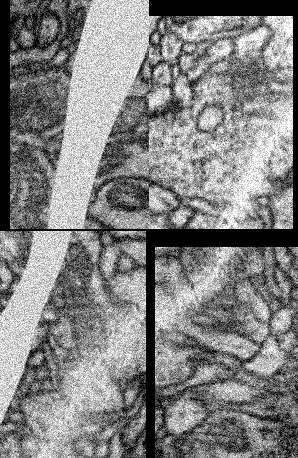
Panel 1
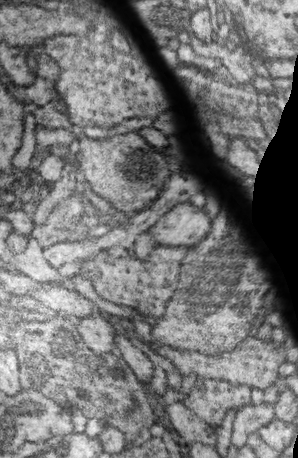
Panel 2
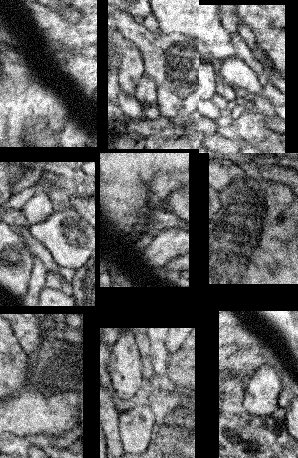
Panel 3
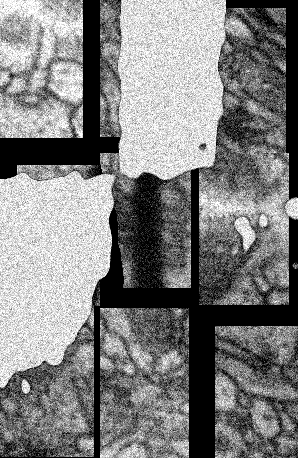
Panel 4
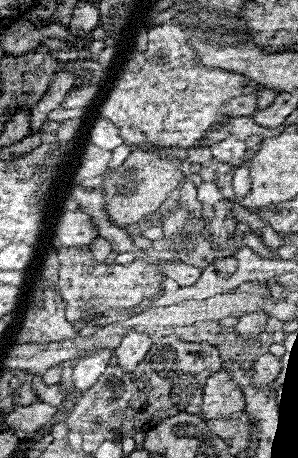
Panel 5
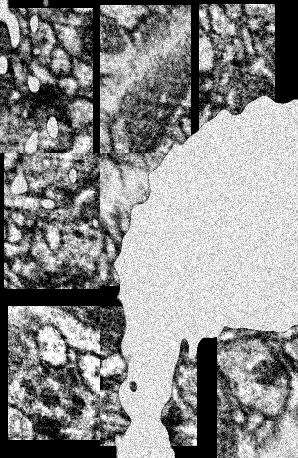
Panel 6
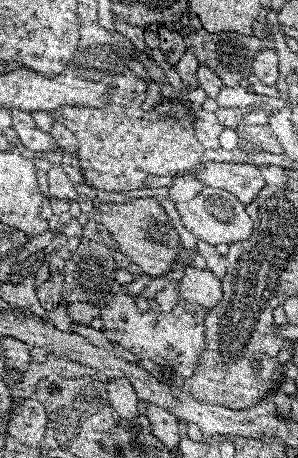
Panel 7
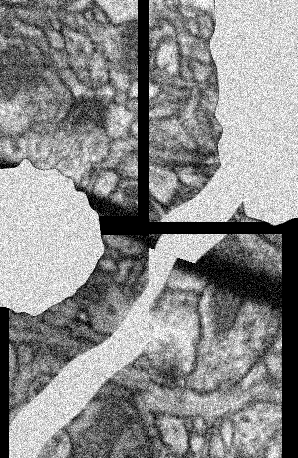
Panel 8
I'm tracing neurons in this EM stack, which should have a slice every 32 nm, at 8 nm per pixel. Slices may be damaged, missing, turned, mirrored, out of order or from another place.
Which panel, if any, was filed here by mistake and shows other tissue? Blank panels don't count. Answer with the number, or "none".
none

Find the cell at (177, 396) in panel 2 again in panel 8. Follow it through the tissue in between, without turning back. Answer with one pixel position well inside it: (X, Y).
(198, 445)

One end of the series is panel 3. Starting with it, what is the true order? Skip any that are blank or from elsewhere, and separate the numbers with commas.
3, 4, 6, 8, 7, 5, 2, 1

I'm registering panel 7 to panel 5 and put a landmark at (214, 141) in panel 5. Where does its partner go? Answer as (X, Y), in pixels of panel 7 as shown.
(74, 176)

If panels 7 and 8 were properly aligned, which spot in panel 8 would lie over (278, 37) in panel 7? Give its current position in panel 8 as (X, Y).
(176, 21)

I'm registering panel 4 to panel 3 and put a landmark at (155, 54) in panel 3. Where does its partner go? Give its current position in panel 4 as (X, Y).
(115, 314)

